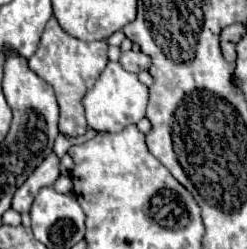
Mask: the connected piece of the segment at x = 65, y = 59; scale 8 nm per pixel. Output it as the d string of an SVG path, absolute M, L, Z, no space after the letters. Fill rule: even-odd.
M52 17L46 23L46 29L40 39L40 47L36 53L28 59L30 69L42 77L46 83L50 83L56 91L56 99L60 105L60 131L66 135L84 135L88 131L86 119L84 119L84 107L82 107L82 97L84 93L96 83L100 73L104 71L108 57L108 43L106 41L82 41L72 35L68 35L56 17Z

